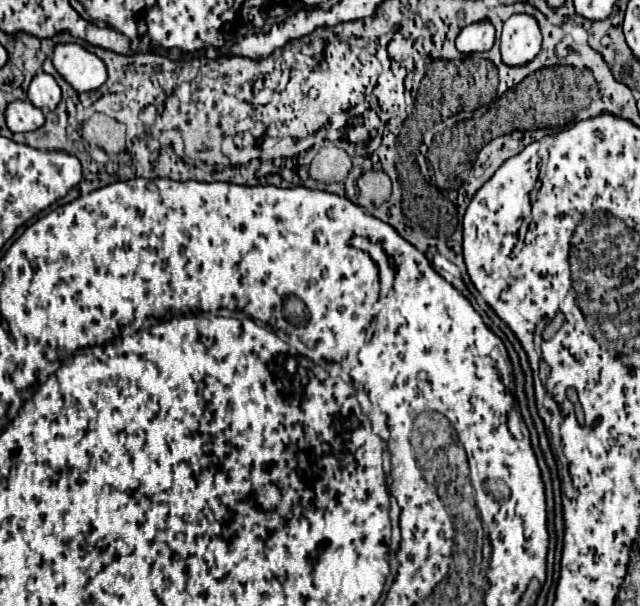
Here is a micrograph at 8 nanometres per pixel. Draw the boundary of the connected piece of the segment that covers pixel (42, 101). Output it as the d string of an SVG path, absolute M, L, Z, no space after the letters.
M39 72L31 80L27 96L29 96L29 102L33 106L49 112L49 110L55 110L55 106L59 104L59 100L61 100L61 88L57 86L57 82L55 82L55 78L51 74Z

